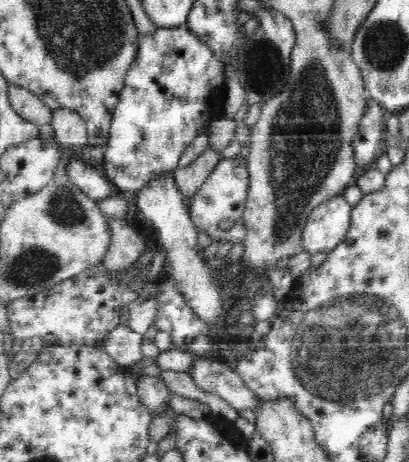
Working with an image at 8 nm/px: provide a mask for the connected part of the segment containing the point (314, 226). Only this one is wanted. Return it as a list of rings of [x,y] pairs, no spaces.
[[[332,197],[310,214],[303,226],[302,245],[311,254],[331,252],[346,237],[352,206],[342,197]]]

